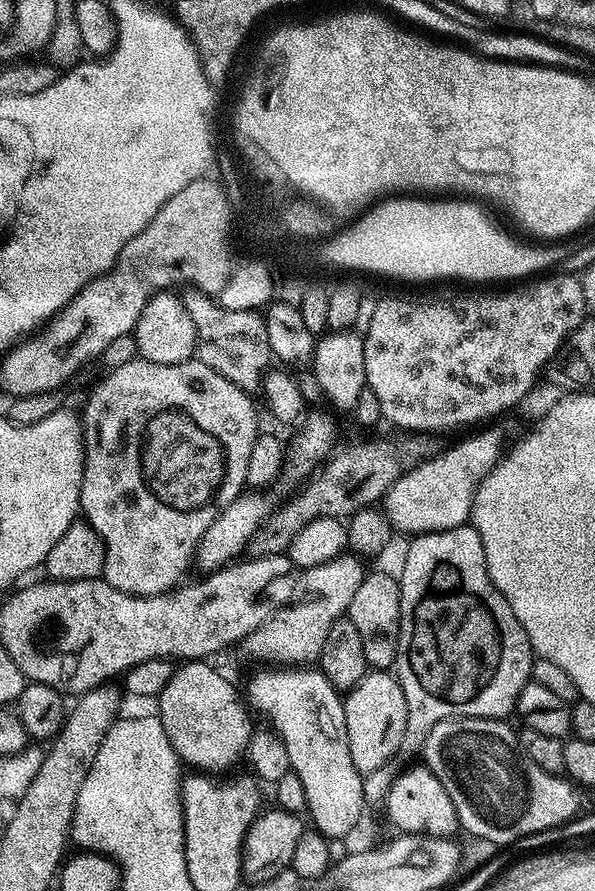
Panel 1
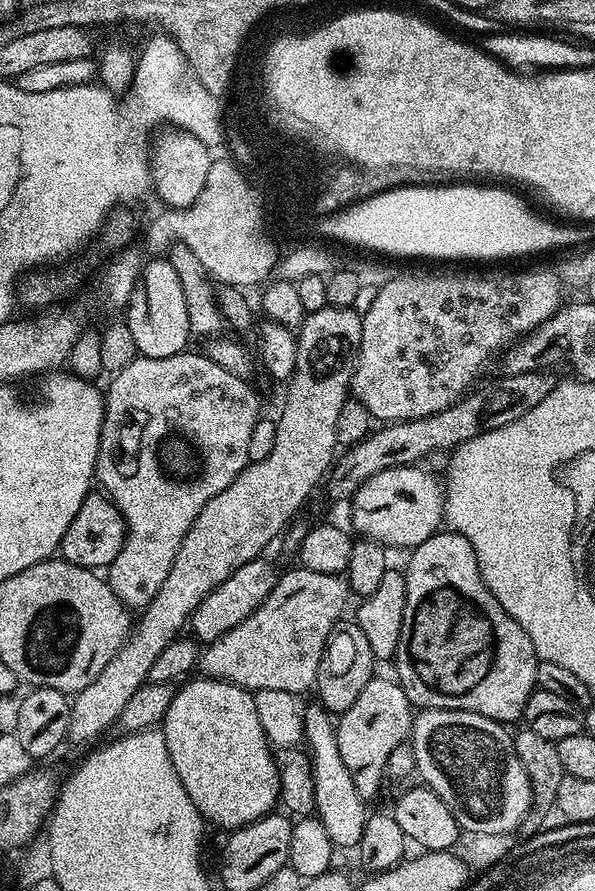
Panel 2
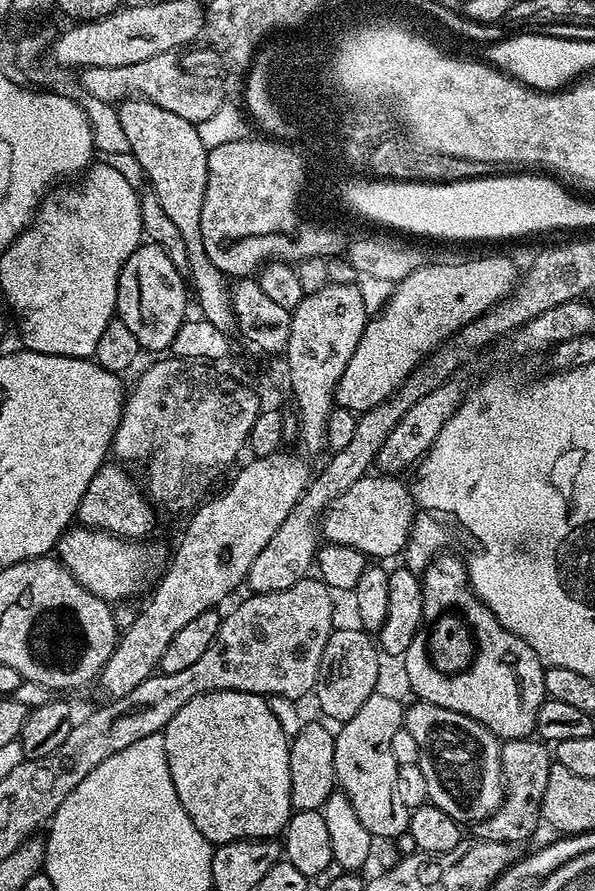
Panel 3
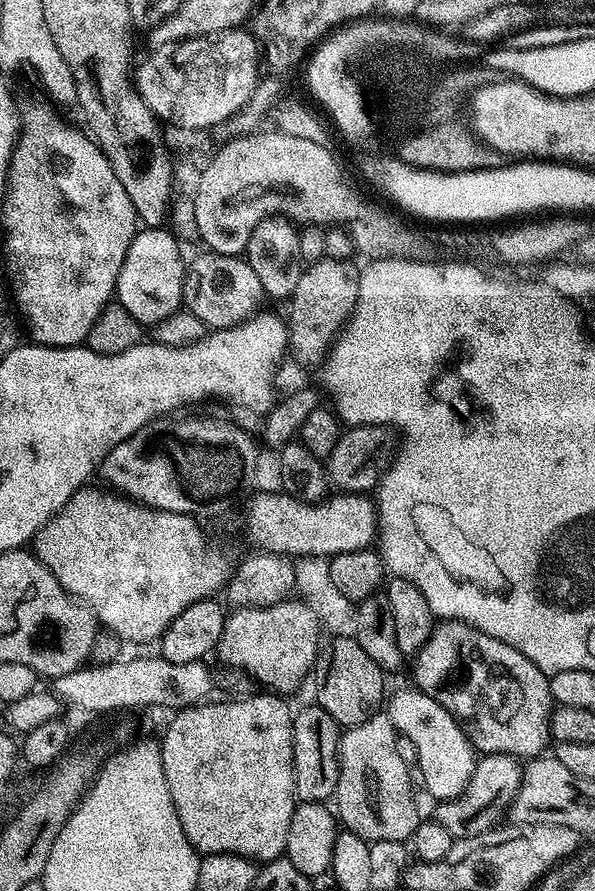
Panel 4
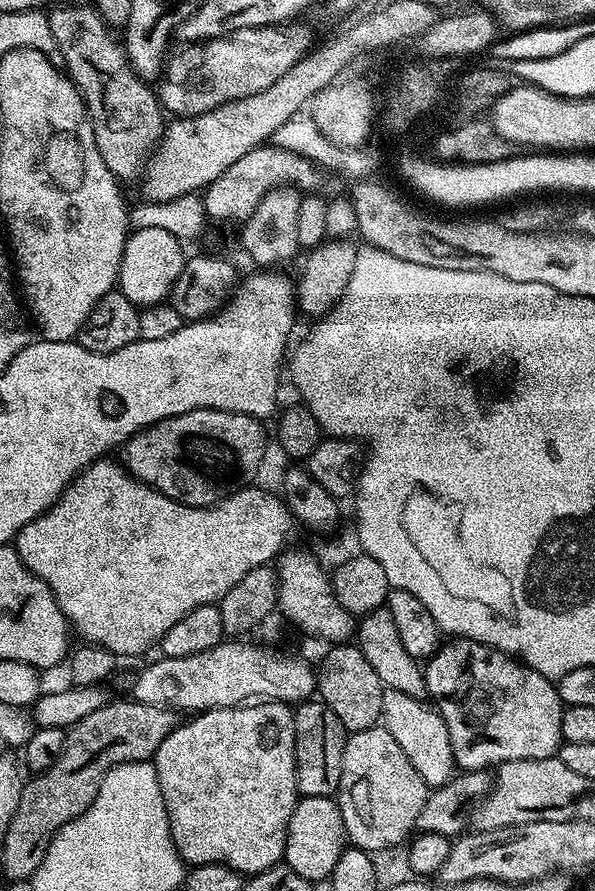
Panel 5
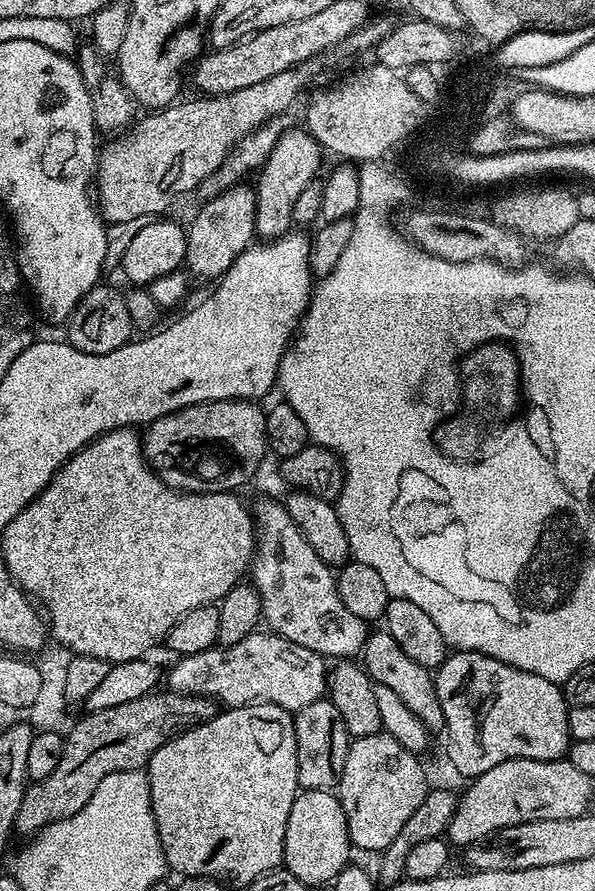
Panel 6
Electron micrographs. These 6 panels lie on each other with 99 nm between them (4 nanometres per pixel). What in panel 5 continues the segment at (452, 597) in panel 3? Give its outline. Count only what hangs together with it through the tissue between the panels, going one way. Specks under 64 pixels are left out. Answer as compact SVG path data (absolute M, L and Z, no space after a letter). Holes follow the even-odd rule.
M448 638L428 657L422 671L428 696L446 722L452 753L461 769L488 770L511 760L550 760L557 755L562 743L560 731L565 705L561 704L553 681L520 663L516 657L477 640Z

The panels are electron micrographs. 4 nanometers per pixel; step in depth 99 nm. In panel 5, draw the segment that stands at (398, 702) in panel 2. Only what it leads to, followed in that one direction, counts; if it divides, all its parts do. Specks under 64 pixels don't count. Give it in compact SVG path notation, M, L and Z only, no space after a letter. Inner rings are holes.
M367 728L353 732L345 739L338 803L347 839L355 847L373 854L383 848L403 845L417 831L418 814L422 814L422 806L426 806L429 791L428 783L418 774L418 770L414 770L414 766L410 766L410 758L402 754L402 746L394 742L394 734L390 734L387 728Z

